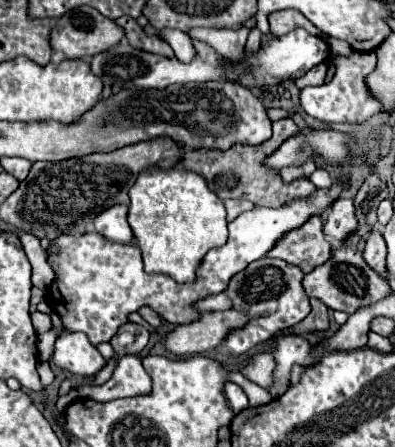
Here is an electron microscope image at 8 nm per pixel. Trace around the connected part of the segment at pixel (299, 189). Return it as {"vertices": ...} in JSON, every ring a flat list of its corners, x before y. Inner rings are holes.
{"vertices":[[284,117,280,121,274,121,274,135,264,141,262,145,232,145,232,149,228,151,186,151,186,157,180,161,180,165,186,171,196,171,198,175,202,175,208,183,208,187,220,197,220,199,248,199,252,201,256,207,282,207,286,205,290,199,306,199,312,197,316,193,314,183,310,183,310,179,298,179,290,185,284,185,278,173,268,173,262,167,262,161,266,155,270,155,284,139,292,137,294,133,298,133,296,123,290,117]]}

